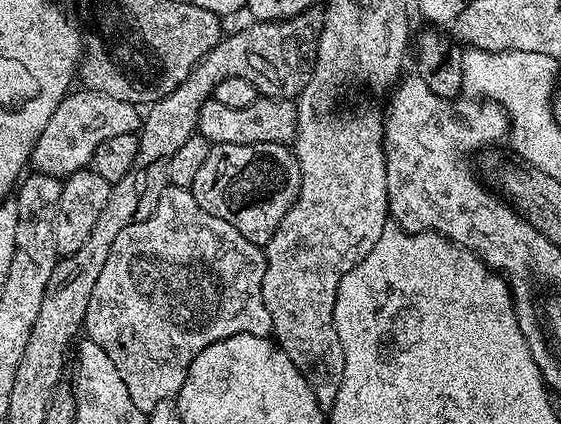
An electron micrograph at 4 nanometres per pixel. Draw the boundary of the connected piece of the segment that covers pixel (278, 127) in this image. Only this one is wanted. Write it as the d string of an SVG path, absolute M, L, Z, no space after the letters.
M259 96L247 108L227 108L212 100L199 108L197 133L202 134L210 144L267 144L268 142L294 141L299 115L296 105L287 98L266 98Z

